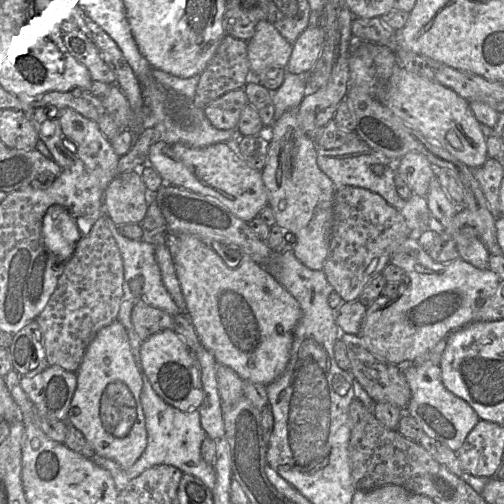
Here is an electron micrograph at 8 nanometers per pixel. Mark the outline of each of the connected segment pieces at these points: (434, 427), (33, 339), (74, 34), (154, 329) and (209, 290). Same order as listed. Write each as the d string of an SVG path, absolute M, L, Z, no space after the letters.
M431 362L420 365L411 363L403 366L403 373L411 390L411 399L404 412L418 422L428 437L457 452L470 431L480 421L475 410L444 386L439 365Z
M36 319L13 335L9 353L13 369L21 376L36 375L49 366L42 331Z
M79 26L62 28L62 39L68 51L87 68L92 81L115 84L114 73Z
M143 301L138 302L131 313L134 330L142 341L162 330L173 329L173 317Z
M183 234L170 243L173 262L186 302L186 315L197 336L218 364L233 369L243 381L268 385L285 370L291 354L293 332L302 312L296 299L261 265L243 254L240 264L229 267L218 253L197 236Z

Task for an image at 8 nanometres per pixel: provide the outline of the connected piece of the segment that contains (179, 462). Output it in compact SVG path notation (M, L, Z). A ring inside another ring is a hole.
M141 366L143 375L141 374L143 380L143 388L141 392L141 405L145 416L145 426L147 431L147 446L140 456L140 458L136 461L136 463L131 466L130 468L124 469L120 467L114 461L104 458L100 455L95 454L92 458L90 458L93 462L97 465L101 466L108 470L115 482L116 488L118 491L122 491L128 485L128 483L138 477L141 473L153 467L155 465L171 465L174 466L182 471L183 474L193 475L199 478L210 490L213 490L216 482L216 473L213 464L207 463L202 455L201 455L201 445L204 438L207 436L205 431L203 430L201 423L200 423L200 413L199 410L190 410L190 411L181 411L168 403L166 403L152 388L144 370Z

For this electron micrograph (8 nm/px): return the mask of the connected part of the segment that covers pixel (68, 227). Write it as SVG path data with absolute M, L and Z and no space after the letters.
M61 205L50 206L42 220L42 239L60 262L73 254L81 233L76 220Z

